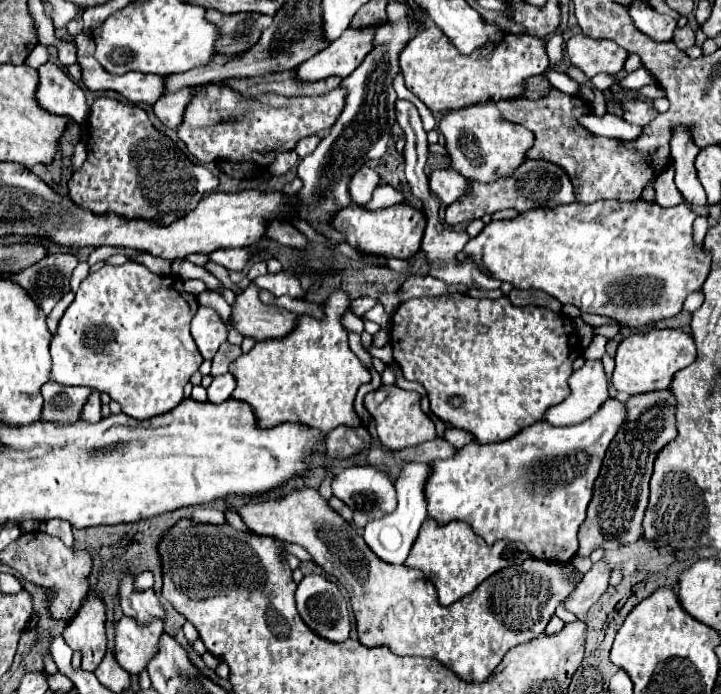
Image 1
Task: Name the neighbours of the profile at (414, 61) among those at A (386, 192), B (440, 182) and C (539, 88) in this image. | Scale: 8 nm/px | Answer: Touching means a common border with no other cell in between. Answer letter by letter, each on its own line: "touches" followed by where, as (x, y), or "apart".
A: apart
B: apart
C: touches (528, 79)

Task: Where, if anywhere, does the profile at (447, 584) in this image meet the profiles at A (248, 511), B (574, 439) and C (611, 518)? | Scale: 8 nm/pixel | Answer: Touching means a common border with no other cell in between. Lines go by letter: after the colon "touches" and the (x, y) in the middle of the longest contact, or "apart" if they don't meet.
A: touches (473, 590)
B: touches (481, 536)
C: apart

